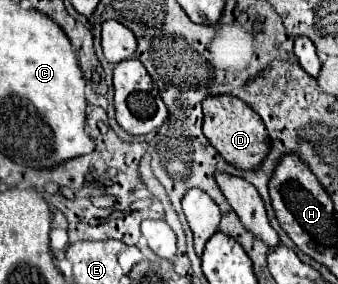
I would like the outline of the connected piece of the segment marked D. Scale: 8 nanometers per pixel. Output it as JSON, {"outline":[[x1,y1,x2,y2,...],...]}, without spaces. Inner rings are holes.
{"outline":[[228,94,204,98,202,108,204,108,204,134,206,138,210,138,210,144,224,156,224,160,242,170,258,168,264,156,268,154,270,146,260,116,250,106,246,106,246,102]]}

